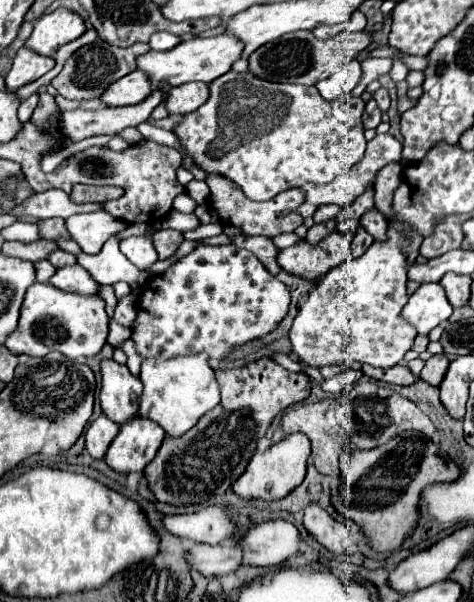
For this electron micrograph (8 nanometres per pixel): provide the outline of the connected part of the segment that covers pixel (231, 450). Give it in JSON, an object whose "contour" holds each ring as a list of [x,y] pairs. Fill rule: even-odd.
{"contour":[[[263,358],[245,368],[217,370],[221,402],[209,410],[181,438],[165,438],[153,462],[143,472],[157,502],[189,506],[221,496],[245,472],[257,442],[265,436],[271,420],[287,406],[303,402],[311,392],[307,374],[295,374],[271,358]]]}

